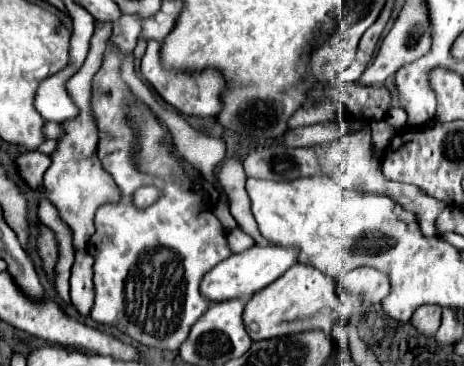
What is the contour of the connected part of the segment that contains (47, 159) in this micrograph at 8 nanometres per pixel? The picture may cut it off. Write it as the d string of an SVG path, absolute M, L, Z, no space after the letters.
M27 152L17 158L17 164L19 164L23 180L31 188L37 188L43 182L45 170L51 166L51 156L41 154L41 152Z

